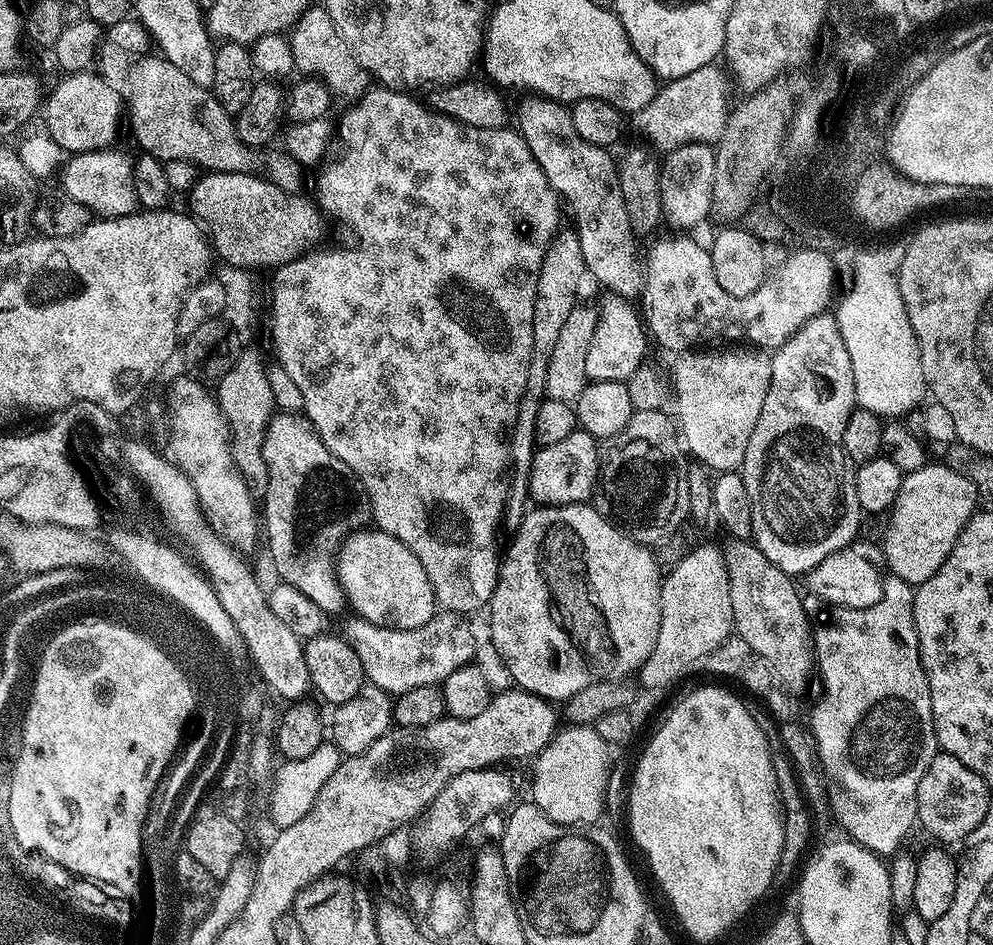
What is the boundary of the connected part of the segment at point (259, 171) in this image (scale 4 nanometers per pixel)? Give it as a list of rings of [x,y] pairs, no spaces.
[[[149,54],[145,56],[144,59],[139,60],[138,63],[132,67],[132,71],[128,73],[128,79],[126,81],[126,89],[127,88],[128,96],[126,92],[126,120],[127,123],[128,120],[132,123],[132,132],[136,135],[137,142],[140,143],[141,149],[139,149],[139,151],[141,153],[153,156],[153,158],[163,162],[167,162],[169,160],[189,160],[192,164],[197,165],[208,172],[241,172],[247,176],[262,176],[264,179],[270,181],[274,186],[278,186],[287,192],[299,193],[301,189],[303,189],[300,187],[304,184],[304,173],[306,172],[299,161],[293,158],[291,153],[285,150],[279,150],[279,152],[268,152],[272,150],[252,148],[246,142],[242,142],[242,138],[238,138],[238,134],[236,133],[236,125],[233,117],[231,115],[221,113],[220,104],[216,101],[216,98],[212,95],[211,91],[198,85],[198,83],[194,82],[189,75],[184,74],[182,70],[178,70],[178,68],[174,66],[173,62],[166,60],[163,55]]]

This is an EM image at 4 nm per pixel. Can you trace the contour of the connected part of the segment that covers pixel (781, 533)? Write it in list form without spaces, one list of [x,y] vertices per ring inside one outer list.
[[[821,314],[810,318],[783,345],[771,353],[771,358],[770,390],[766,390],[766,402],[762,402],[762,414],[758,414],[758,426],[754,426],[754,434],[750,434],[750,442],[746,446],[742,475],[752,503],[754,543],[760,548],[762,554],[766,554],[766,558],[770,558],[770,562],[774,562],[774,565],[780,567],[791,577],[800,578],[811,571],[812,568],[818,566],[827,555],[842,550],[847,544],[855,541],[858,536],[856,531],[860,528],[862,513],[858,506],[858,494],[854,490],[854,472],[850,467],[848,455],[844,453],[844,443],[842,442],[846,422],[850,418],[852,409],[857,407],[854,370],[850,366],[850,354],[846,354],[846,342],[842,342],[840,326],[835,315],[832,314]]]

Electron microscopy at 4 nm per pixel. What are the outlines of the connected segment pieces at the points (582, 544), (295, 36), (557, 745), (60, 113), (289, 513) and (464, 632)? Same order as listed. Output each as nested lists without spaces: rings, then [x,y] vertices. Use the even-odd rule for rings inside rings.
[[[588,502],[583,504],[562,504],[562,512],[554,506],[554,516],[582,518],[582,520],[576,520],[576,524],[572,526],[572,528],[576,528],[576,532],[538,530],[537,528],[534,532],[523,532],[520,528],[516,529],[511,537],[513,538],[512,545],[509,546],[508,553],[506,551],[503,553],[500,561],[500,577],[496,583],[492,600],[486,605],[488,628],[492,631],[492,644],[496,647],[496,652],[500,655],[501,662],[508,667],[508,672],[512,675],[511,683],[519,686],[523,691],[533,692],[534,695],[541,696],[543,700],[549,702],[569,700],[571,696],[578,694],[578,690],[582,690],[594,682],[602,682],[603,680],[620,682],[628,678],[624,676],[630,675],[631,672],[632,675],[639,673],[641,666],[646,662],[646,658],[650,658],[650,650],[654,650],[654,642],[658,642],[662,569],[656,565],[655,555],[649,549],[647,552],[643,548],[645,545],[639,539],[633,538],[627,531],[621,530],[603,511],[600,513],[598,509],[591,508],[592,506]]]
[[[313,6],[304,11],[292,25],[290,39],[295,71],[301,72],[301,77],[319,80],[337,101],[356,102],[369,91],[370,77],[367,70],[360,65],[358,58],[354,58],[350,46],[346,46],[342,34],[323,6]]]
[[[568,726],[557,731],[551,742],[535,757],[536,777],[532,780],[531,799],[544,811],[548,817],[559,824],[573,826],[592,826],[597,823],[599,816],[605,815],[605,796],[610,769],[610,745],[598,738],[595,727]]]
[[[89,70],[86,72],[74,72],[63,77],[64,81],[61,82],[60,85],[57,86],[56,89],[53,90],[52,93],[47,93],[46,99],[42,104],[42,116],[44,112],[44,124],[48,129],[46,129],[46,135],[52,139],[54,142],[58,144],[62,149],[64,149],[65,153],[75,154],[77,152],[93,152],[94,150],[98,150],[99,148],[111,148],[117,142],[116,140],[116,131],[120,128],[120,120],[122,124],[122,96],[117,88],[114,86],[110,86],[104,81],[101,76],[99,76],[95,71]]]
[[[277,411],[264,431],[263,443],[262,458],[266,462],[268,485],[262,501],[262,532],[268,535],[268,552],[272,555],[277,577],[306,594],[323,612],[335,614],[345,611],[346,601],[336,579],[333,550],[339,549],[349,529],[363,529],[367,525],[364,523],[372,520],[368,495],[364,493],[364,488],[350,466],[346,466],[342,458],[330,454],[308,417],[299,411]]]
[[[437,611],[430,621],[414,630],[378,626],[355,614],[350,618],[340,629],[340,635],[361,659],[365,679],[391,696],[418,686],[443,683],[450,674],[469,663],[478,650],[473,619],[463,613]]]

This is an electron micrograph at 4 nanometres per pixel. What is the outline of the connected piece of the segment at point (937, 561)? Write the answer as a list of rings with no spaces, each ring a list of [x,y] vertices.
[[[928,462],[924,467],[907,473],[898,490],[898,498],[892,503],[890,515],[887,517],[888,529],[885,530],[884,542],[882,541],[883,563],[888,564],[887,571],[913,586],[926,582],[926,578],[933,576],[942,566],[942,562],[946,562],[950,550],[954,550],[962,530],[968,524],[968,519],[977,508],[974,482],[970,482],[970,478],[962,478],[958,470],[949,468],[947,464]]]

